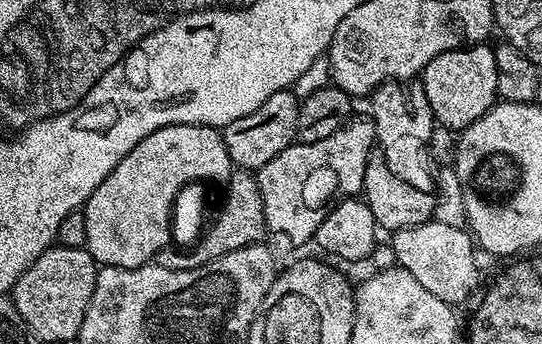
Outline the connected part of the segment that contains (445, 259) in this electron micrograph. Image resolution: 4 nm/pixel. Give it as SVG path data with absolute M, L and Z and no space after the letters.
M432 219L412 229L396 229L392 237L395 237L391 245L395 248L396 259L399 260L396 261L398 268L409 271L409 275L413 275L413 279L417 279L417 283L421 283L425 291L433 291L433 295L437 295L437 299L441 299L446 305L457 303L457 299L465 299L476 292L475 284L479 281L479 265L475 262L477 249L467 229L448 227L446 223Z

